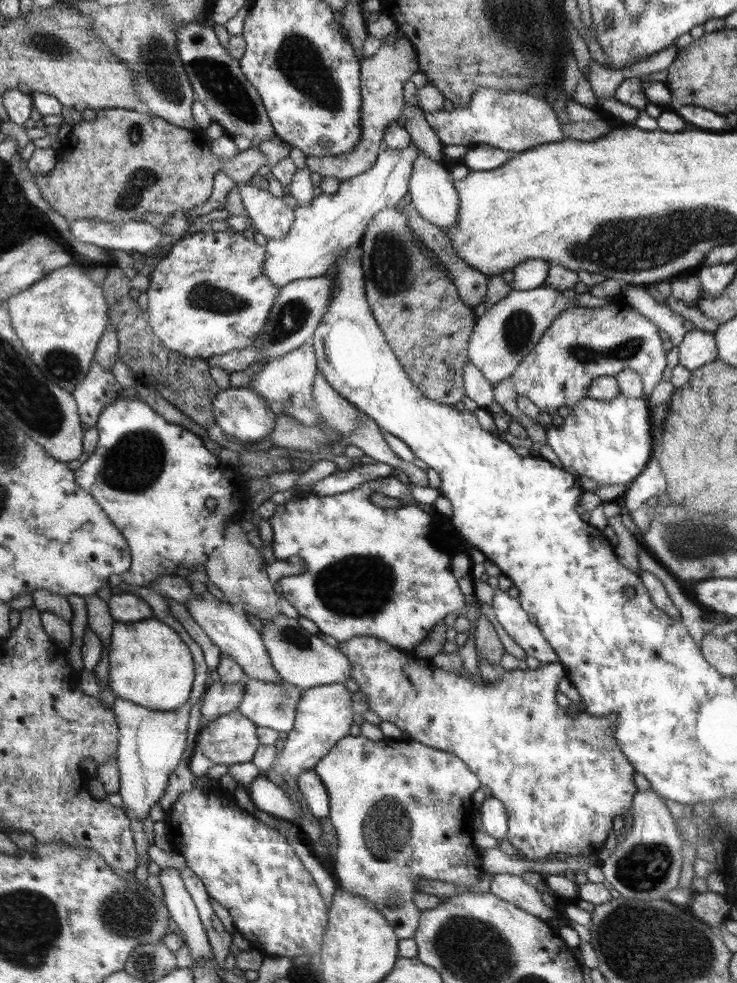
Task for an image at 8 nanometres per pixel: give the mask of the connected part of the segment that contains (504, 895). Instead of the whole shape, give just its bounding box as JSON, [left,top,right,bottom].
[490,874,556,920]

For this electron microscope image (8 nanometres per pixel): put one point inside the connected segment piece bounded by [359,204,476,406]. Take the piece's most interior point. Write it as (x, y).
(425, 322)

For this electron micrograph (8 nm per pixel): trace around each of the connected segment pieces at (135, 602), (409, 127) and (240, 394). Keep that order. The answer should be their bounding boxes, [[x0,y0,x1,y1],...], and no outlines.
[[107,591,153,623],[402,104,444,162],[213,387,277,443]]

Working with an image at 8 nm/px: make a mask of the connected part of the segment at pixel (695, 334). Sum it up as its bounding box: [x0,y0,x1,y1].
[678,327,717,372]

